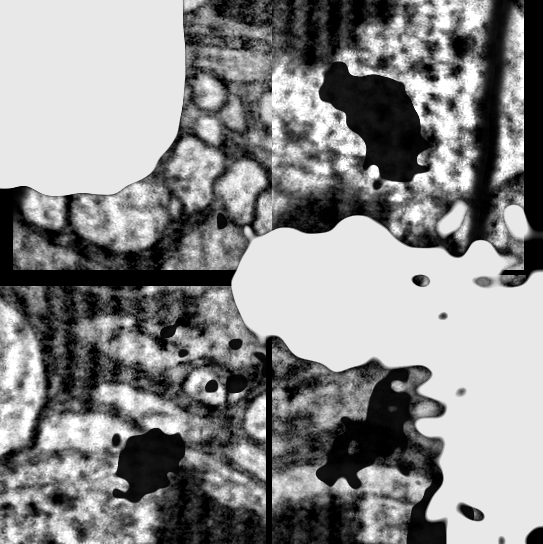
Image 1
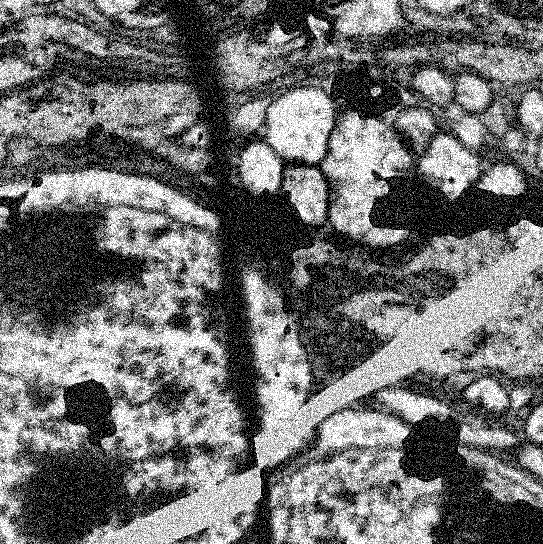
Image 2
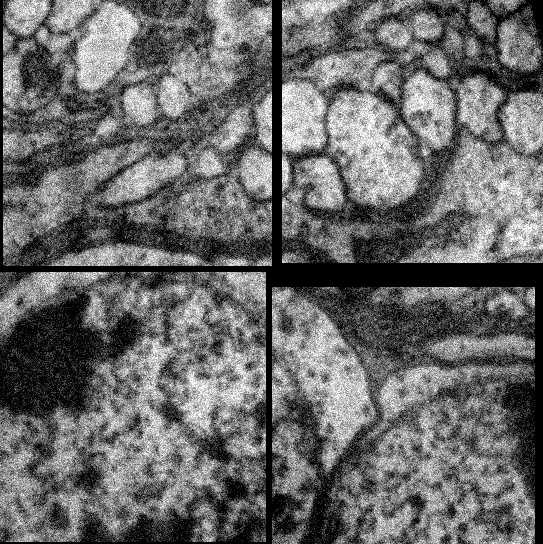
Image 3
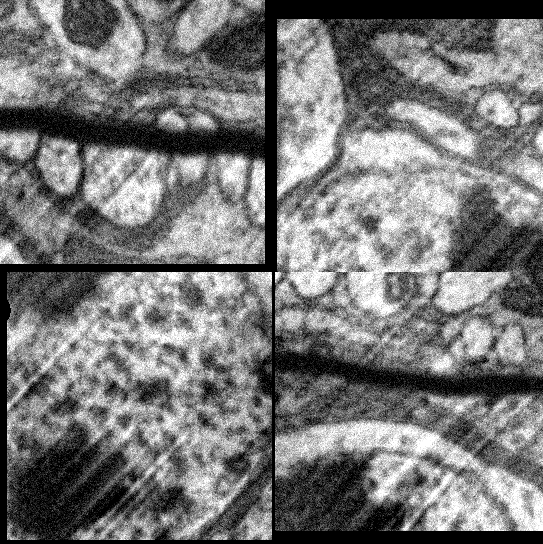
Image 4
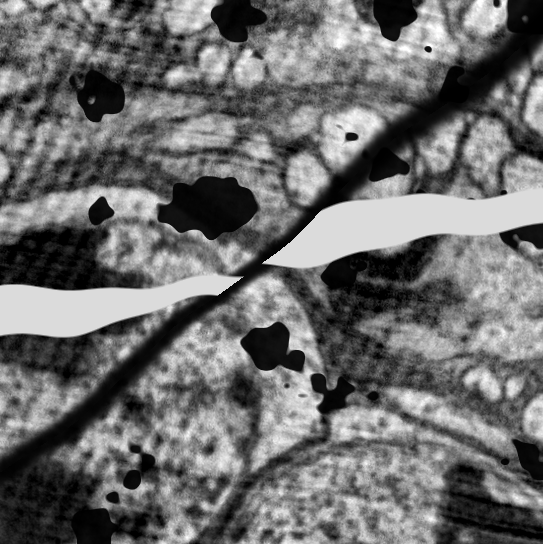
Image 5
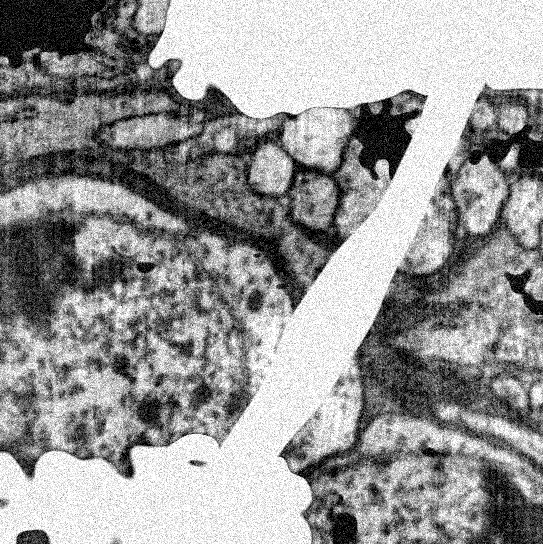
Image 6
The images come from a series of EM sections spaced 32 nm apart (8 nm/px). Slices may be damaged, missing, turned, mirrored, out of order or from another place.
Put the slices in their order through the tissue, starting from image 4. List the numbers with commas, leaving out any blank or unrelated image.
4, 1, 2, 5, 3, 6

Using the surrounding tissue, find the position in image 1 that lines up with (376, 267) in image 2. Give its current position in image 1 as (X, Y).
(110, 291)

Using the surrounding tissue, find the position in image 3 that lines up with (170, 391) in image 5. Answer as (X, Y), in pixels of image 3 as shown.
(235, 421)

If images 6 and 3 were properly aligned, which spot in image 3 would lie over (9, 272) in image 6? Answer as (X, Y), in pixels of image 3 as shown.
(33, 368)

